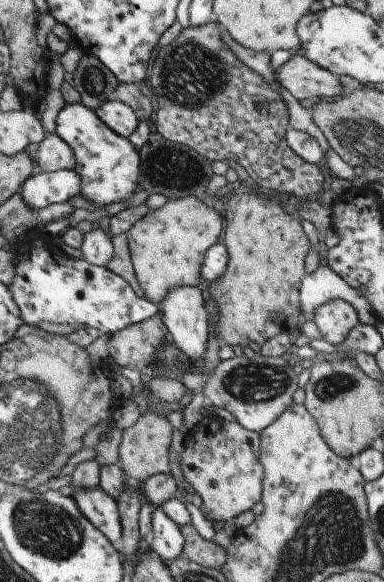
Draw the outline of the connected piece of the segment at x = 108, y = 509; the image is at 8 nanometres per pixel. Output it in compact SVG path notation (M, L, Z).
M70 485L65 489L81 508L86 518L99 528L112 542L123 538L123 524L117 500L102 487L72 491Z

